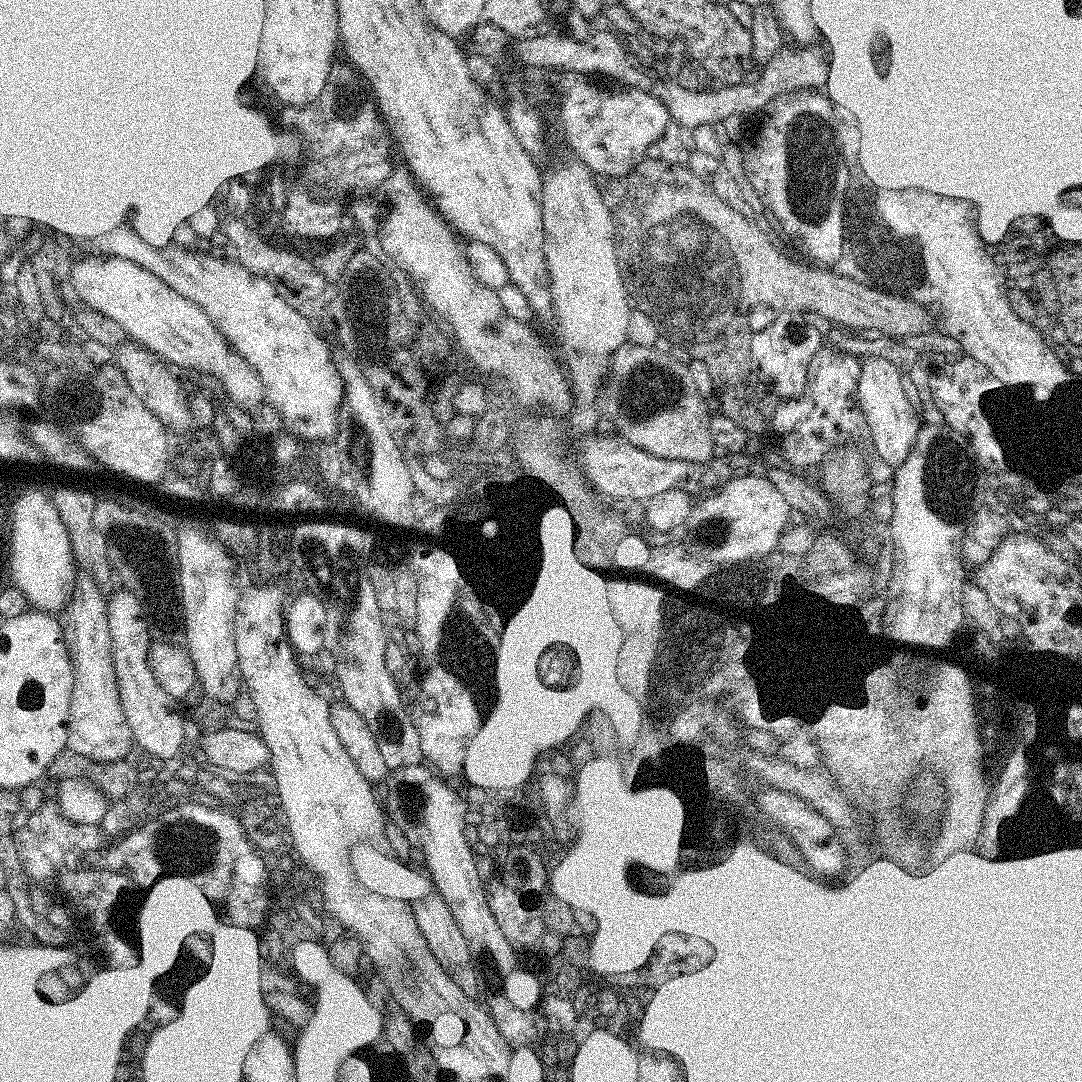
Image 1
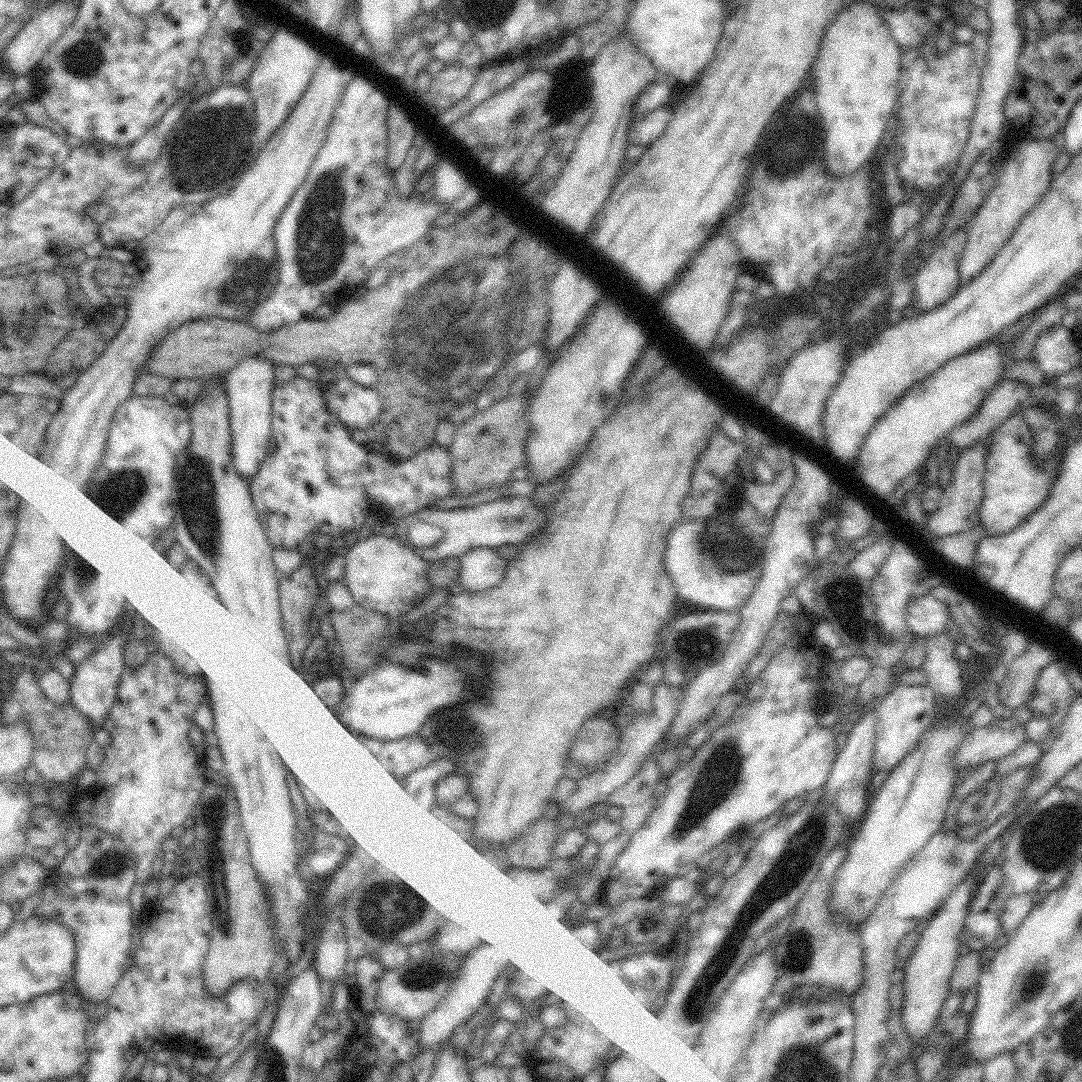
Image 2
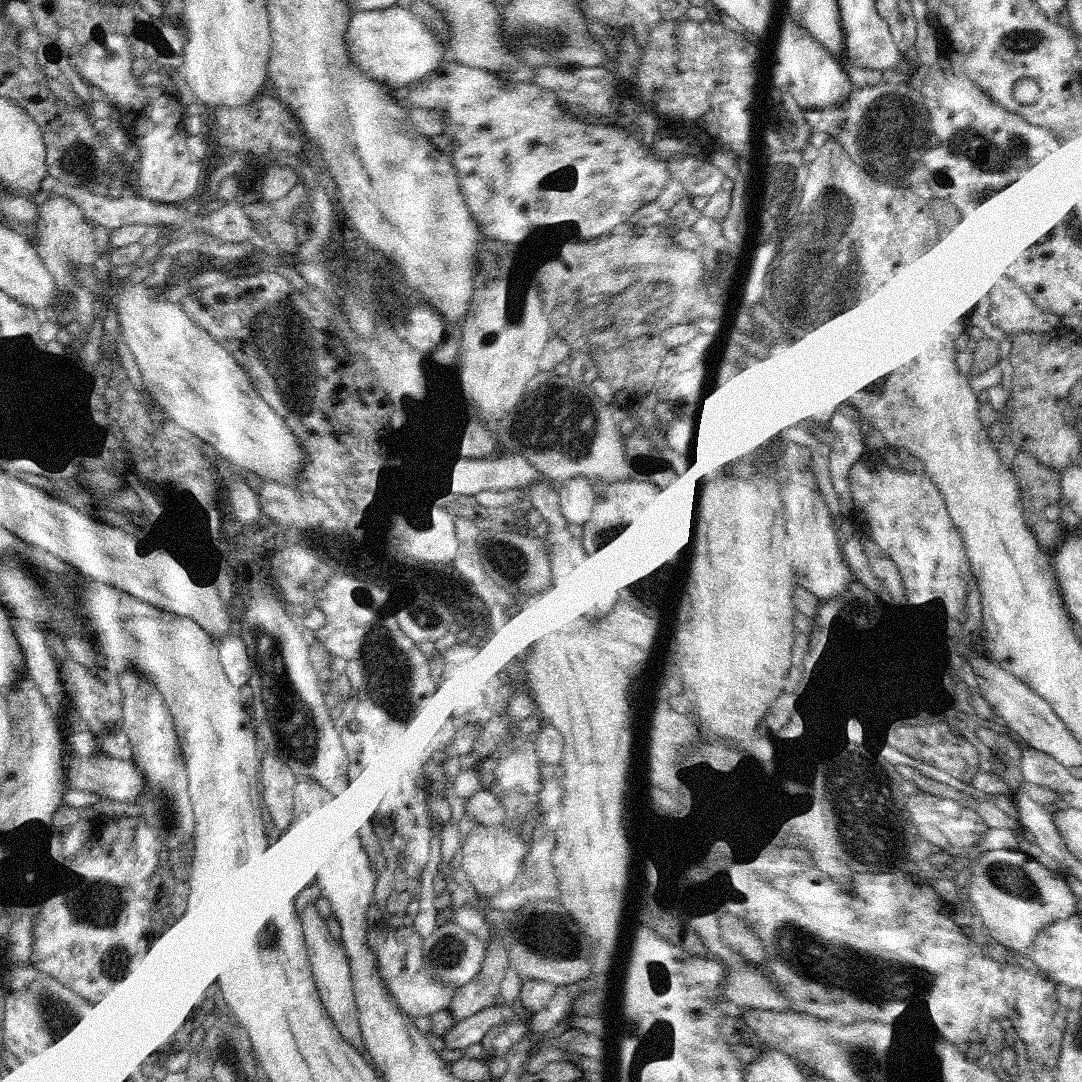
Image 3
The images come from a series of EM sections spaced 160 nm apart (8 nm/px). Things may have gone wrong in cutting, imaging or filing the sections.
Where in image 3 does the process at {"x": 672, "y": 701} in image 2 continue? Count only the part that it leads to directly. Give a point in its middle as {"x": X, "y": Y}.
{"x": 537, "y": 882}

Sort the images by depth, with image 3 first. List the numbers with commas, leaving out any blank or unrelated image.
3, 1, 2

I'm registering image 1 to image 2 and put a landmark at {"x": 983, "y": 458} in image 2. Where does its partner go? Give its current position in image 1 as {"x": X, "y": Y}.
{"x": 165, "y": 415}

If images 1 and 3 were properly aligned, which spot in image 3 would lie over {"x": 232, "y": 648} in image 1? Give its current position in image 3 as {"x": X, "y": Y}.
{"x": 163, "y": 685}

